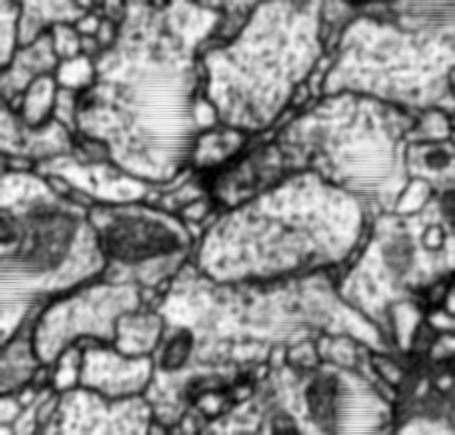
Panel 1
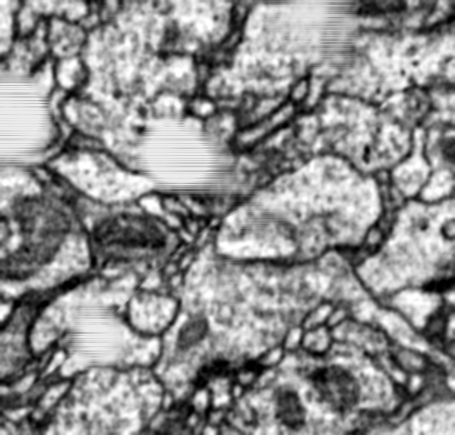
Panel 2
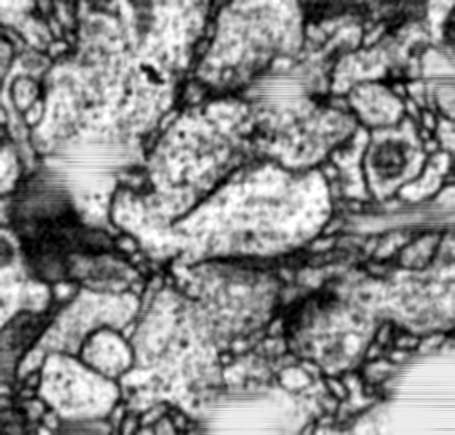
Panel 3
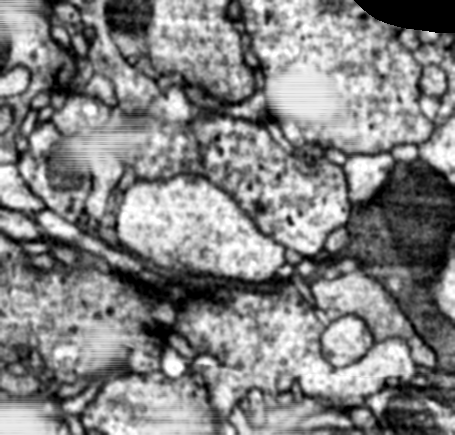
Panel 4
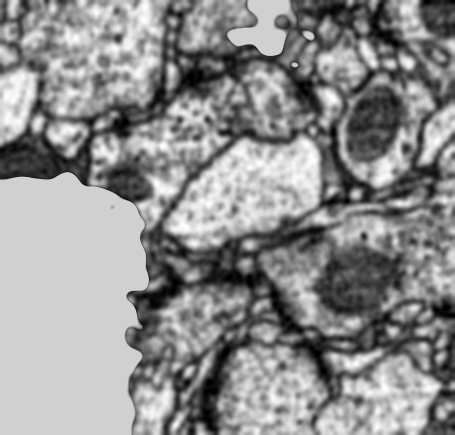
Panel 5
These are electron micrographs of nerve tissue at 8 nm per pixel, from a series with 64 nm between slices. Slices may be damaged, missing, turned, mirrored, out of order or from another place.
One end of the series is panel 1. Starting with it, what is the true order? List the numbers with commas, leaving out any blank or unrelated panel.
1, 2, 3, 4, 5

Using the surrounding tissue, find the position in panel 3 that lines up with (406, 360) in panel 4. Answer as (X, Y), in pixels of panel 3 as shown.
(46, 364)

